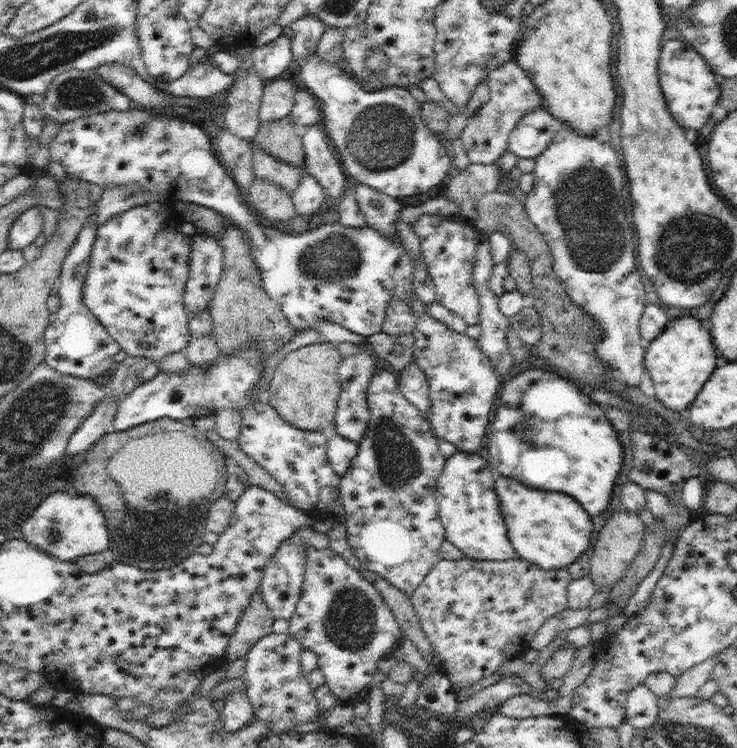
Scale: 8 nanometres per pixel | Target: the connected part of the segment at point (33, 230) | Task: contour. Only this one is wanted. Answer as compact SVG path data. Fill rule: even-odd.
M42 205L25 210L10 228L8 248L20 250L32 244L42 232L42 226L44 226L44 207Z

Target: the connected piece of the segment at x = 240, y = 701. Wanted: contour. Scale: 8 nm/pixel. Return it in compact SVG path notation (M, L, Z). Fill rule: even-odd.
M238 690L223 699L224 706L219 714L222 725L228 732L236 731L251 726L254 720L253 706L248 700L247 691Z

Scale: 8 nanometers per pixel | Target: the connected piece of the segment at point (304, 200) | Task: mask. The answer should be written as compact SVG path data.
M305 166L301 170L303 172L301 172L300 185L292 195L294 209L296 209L296 215L313 216L324 202L327 193L322 188L322 185L316 181L316 178L307 172Z

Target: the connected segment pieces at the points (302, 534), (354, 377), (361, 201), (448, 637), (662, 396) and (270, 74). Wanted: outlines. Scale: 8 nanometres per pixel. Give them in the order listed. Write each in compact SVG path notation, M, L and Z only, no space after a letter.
M312 526L300 527L291 537L284 539L276 553L270 557L270 561L264 567L264 577L262 577L259 590L261 591L262 599L270 607L272 616L275 619L284 618L290 620L296 610L297 602L302 594L304 572L306 572L304 548L312 546L312 548L324 550L329 548L329 542L330 538L326 533L317 532Z
M363 345L358 353L343 358L343 362L339 367L339 380L341 381L342 391L337 401L337 410L332 425L332 432L358 444L361 442L361 439L364 438L368 419L371 415L367 408L366 392L376 366L380 365L383 365L383 363L380 363L374 354L370 354Z
M362 183L354 188L354 193L367 224L380 231L382 235L400 239L400 234L396 230L396 219L401 218L402 204L395 197L378 192Z
M520 556L503 561L481 561L470 557L464 557L460 560L442 558L432 565L428 575L424 577L424 580L416 587L416 590L409 594L409 599L415 611L418 613L420 625L422 625L422 629L424 629L426 637L431 641L436 655L438 655L440 661L442 661L439 668L441 668L441 671L450 679L452 687L454 687L456 694L458 694L460 689L466 691L466 689L469 689L469 687L478 682L478 680L482 680L486 675L498 671L498 669L502 668L502 663L505 660L515 658L516 656L523 656L523 654L530 649L531 641L544 622L568 608L568 584L570 584L570 581L572 581L572 578L570 578L567 567L544 570L542 567Z
M680 316L669 320L664 331L650 341L644 354L646 370L650 373L657 399L675 412L689 409L702 390L704 382L716 368L716 350L708 330L702 330L700 322L692 316Z
M288 32L268 44L253 46L252 65L265 82L278 78L281 72L289 68L292 60L291 38Z

